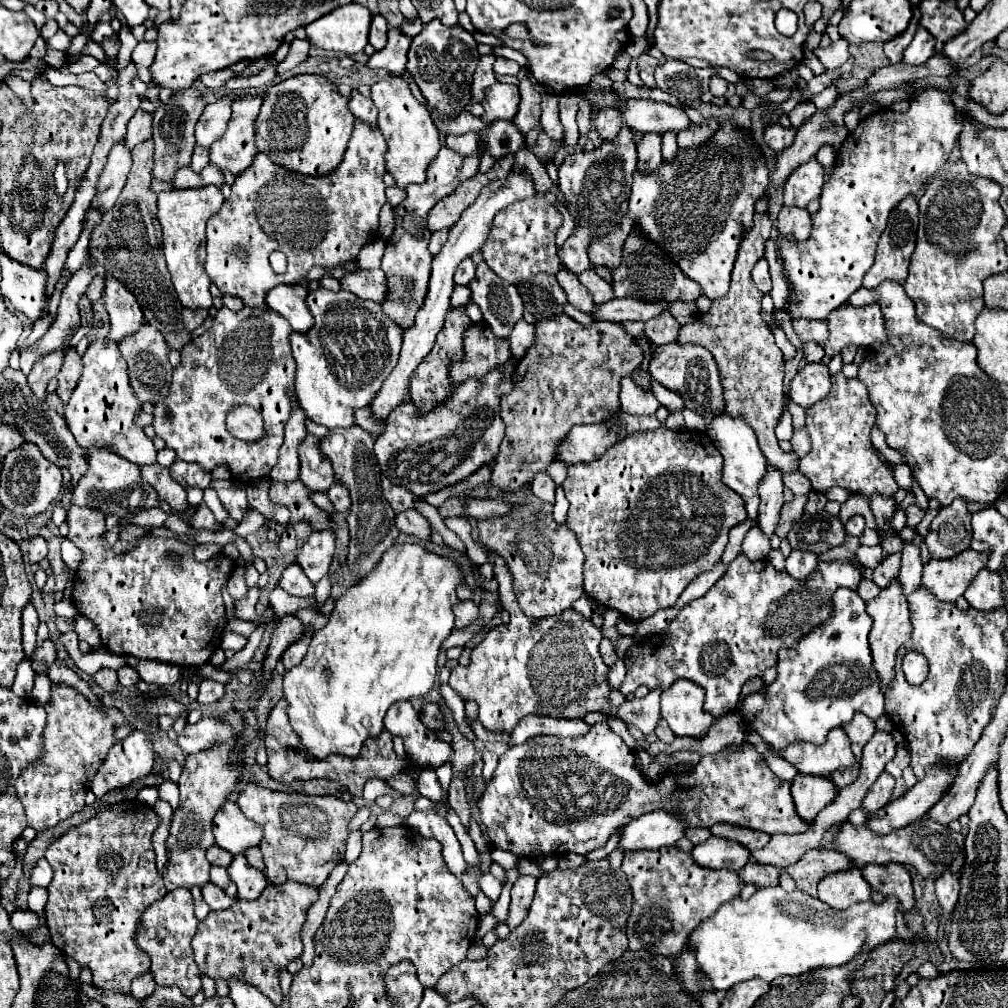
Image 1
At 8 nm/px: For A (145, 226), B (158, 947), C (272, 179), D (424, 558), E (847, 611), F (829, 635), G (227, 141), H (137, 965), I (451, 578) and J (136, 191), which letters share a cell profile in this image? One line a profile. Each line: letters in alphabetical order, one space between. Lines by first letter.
A J
B
C
D I
E F
G
H

